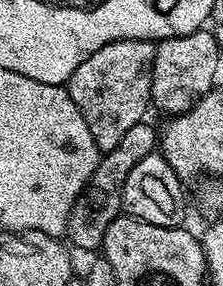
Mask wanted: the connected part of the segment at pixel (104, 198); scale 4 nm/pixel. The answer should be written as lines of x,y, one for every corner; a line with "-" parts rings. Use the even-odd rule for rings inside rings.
145,120
134,124
134,128
129,128
126,136
122,136
118,148
107,151
101,157
95,172
92,173
92,178
78,196
74,208
70,208
66,238
69,238
67,241
73,247
76,245
80,250
96,251
103,247
106,228
110,228
110,224
114,224
114,220
122,214
126,176
130,176
130,171
134,168
134,164
138,164
138,160
146,160
146,156
150,156
157,149
158,130
157,127
155,130
150,122

